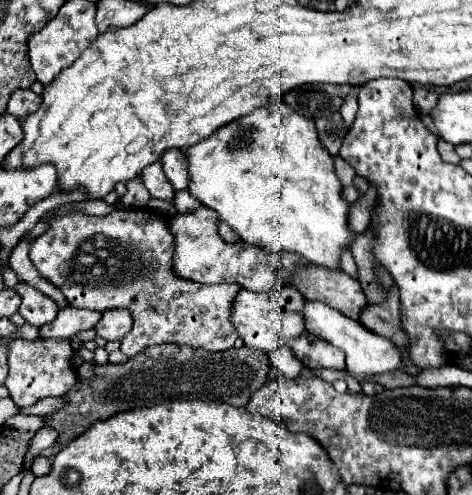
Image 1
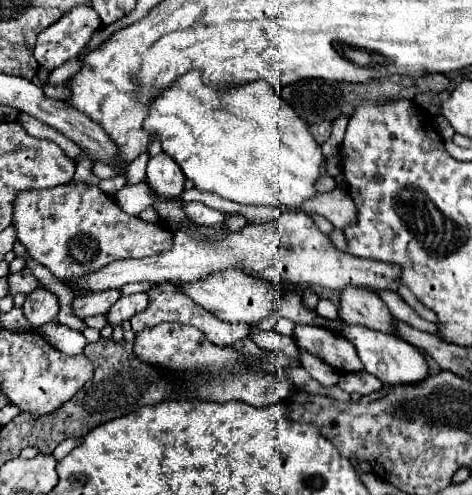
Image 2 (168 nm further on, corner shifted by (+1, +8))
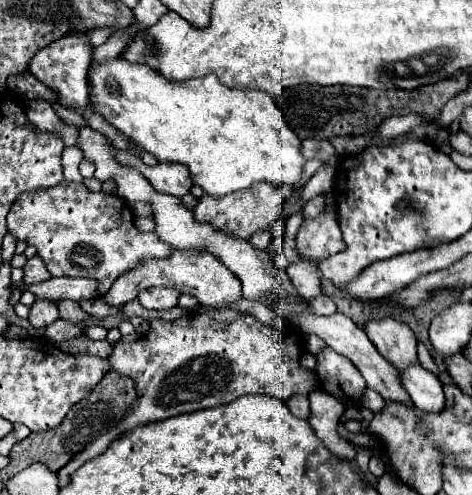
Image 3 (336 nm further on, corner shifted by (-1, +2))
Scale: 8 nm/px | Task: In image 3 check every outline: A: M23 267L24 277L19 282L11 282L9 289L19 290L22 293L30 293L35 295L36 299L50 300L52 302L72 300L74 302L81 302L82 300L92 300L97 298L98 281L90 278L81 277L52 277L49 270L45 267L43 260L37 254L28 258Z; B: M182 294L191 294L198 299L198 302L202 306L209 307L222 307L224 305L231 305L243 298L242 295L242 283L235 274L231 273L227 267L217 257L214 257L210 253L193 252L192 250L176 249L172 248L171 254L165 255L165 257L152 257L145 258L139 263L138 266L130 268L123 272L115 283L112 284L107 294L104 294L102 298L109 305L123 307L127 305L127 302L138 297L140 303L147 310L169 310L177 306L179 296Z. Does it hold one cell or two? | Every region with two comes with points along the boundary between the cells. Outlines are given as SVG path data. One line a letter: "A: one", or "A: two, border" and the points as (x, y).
A: two, border (51, 277), (33, 284), (27, 284), (22, 280)
B: two, border (180, 293), (171, 286), (154, 286), (143, 289), (138, 296)

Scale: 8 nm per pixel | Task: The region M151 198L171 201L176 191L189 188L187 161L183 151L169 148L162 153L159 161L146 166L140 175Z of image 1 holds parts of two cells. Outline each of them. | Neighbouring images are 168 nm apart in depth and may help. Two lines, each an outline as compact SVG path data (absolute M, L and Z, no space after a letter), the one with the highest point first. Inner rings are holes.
M169 148L159 157L168 181L172 183L175 191L189 188L189 175L187 175L187 161L183 151L178 148Z
M159 161L146 166L142 170L140 177L151 198L171 201L176 195L175 188L168 181L163 166Z

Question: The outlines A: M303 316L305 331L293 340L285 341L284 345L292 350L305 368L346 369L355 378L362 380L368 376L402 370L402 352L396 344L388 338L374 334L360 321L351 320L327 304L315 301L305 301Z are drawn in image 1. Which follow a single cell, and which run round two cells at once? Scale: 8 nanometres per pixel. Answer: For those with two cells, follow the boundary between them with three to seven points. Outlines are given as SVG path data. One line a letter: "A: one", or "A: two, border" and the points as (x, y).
A: two, border (305, 331), (307, 330), (338, 347), (343, 352), (345, 368)

